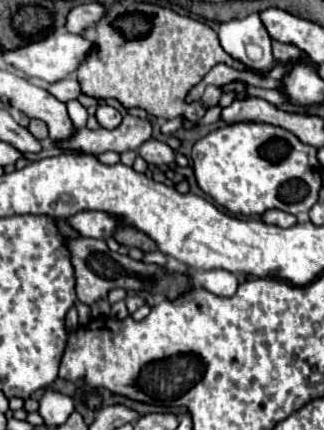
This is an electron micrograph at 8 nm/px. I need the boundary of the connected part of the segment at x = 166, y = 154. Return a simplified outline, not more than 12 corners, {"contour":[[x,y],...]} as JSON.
{"contour":[[146,141],[140,153],[148,163],[168,165],[176,151],[162,141]]}

